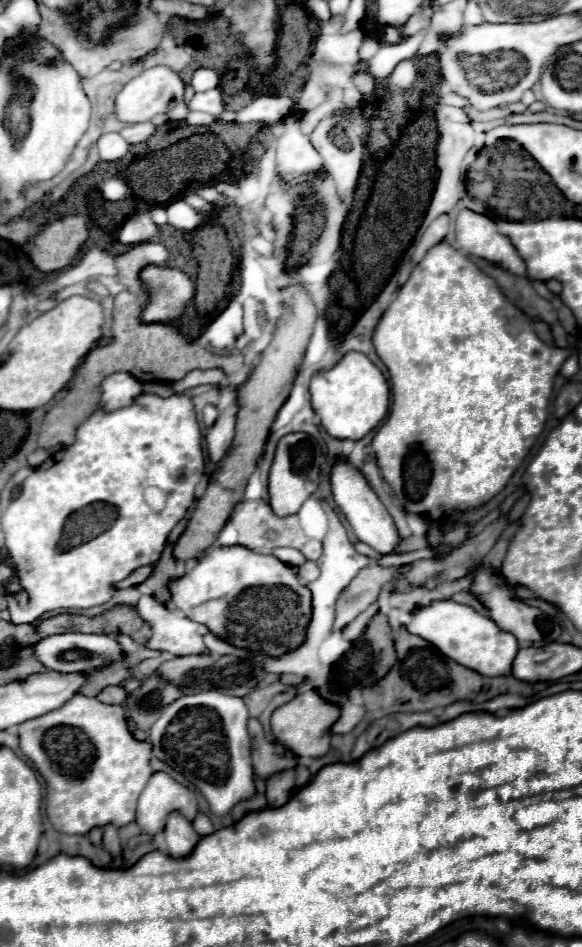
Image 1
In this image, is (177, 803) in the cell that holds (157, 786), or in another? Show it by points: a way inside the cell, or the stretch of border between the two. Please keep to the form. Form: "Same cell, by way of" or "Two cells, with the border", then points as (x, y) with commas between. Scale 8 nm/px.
Same cell, by way of (167, 790)

